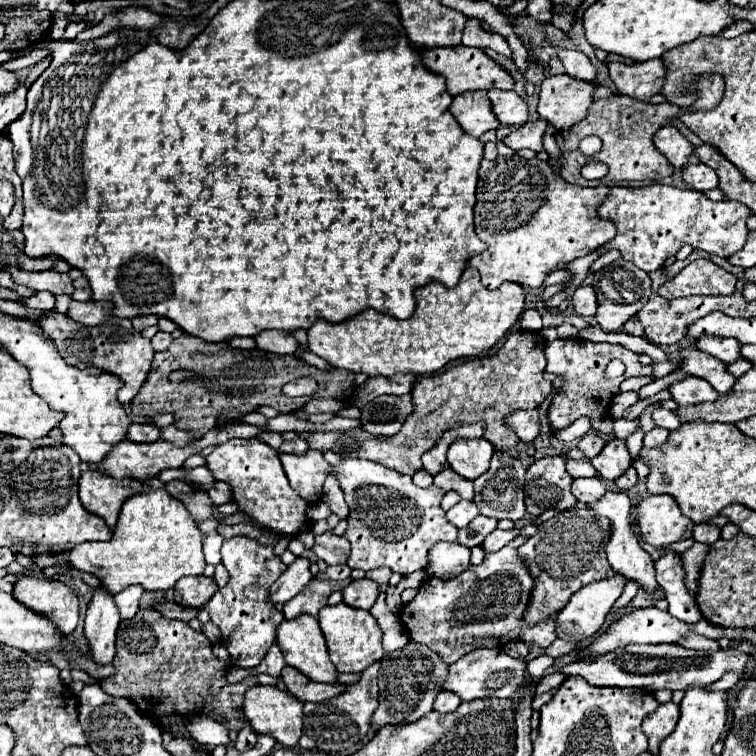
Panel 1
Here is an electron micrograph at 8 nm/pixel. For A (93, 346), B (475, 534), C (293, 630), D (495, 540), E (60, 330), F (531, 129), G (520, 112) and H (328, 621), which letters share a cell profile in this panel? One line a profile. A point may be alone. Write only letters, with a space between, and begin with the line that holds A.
A E
B
C
D
F
G
H

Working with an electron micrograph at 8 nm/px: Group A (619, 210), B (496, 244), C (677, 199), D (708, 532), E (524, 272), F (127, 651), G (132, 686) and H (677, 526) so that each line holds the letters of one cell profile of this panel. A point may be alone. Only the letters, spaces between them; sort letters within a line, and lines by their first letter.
A C
B E
D
F G
H

